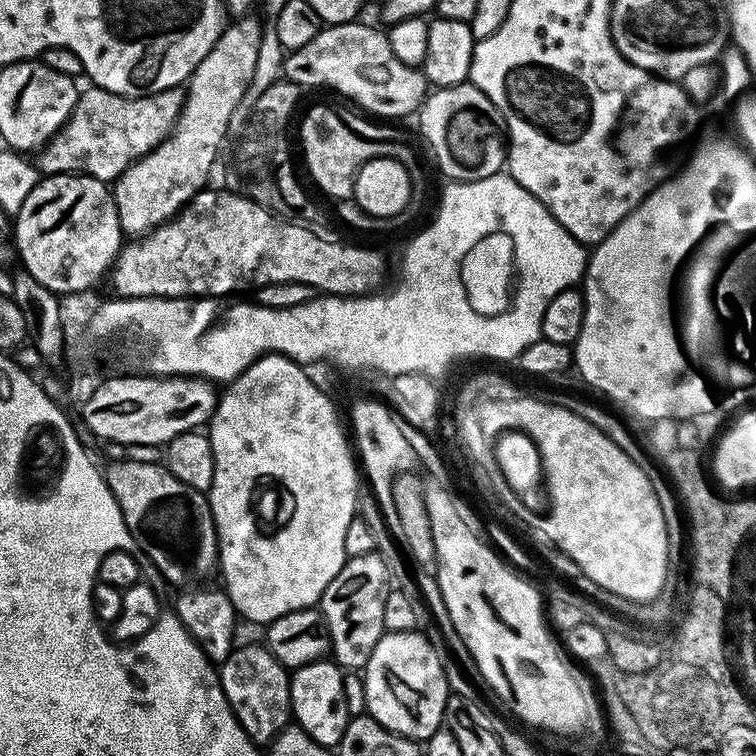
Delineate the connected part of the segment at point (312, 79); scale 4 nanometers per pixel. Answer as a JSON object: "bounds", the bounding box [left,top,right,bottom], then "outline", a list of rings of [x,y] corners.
{"bounds":[283,24,430,116],"outline":[[[330,24],[321,27],[310,42],[301,48],[293,48],[284,57],[283,79],[299,84],[301,89],[333,88],[344,96],[349,96],[356,104],[361,104],[368,112],[376,116],[408,116],[417,111],[426,99],[430,85],[419,67],[399,60],[392,50],[387,35],[383,31],[371,28],[368,24]]]}

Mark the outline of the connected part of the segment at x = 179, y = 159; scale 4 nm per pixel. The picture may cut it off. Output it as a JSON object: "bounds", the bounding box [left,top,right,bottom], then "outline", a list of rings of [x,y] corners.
{"bounds":[111,14,265,238],"outline":[[[256,14],[237,16],[225,27],[224,33],[214,42],[210,54],[198,62],[192,75],[186,81],[184,108],[176,119],[172,132],[150,154],[136,160],[111,185],[112,197],[118,210],[120,231],[125,237],[139,238],[146,232],[153,232],[160,224],[165,224],[177,216],[189,202],[205,191],[208,175],[216,164],[216,155],[224,144],[224,135],[230,132],[230,118],[239,104],[245,103],[248,86],[254,78],[254,65],[258,63],[258,46],[264,37],[265,25],[260,25]]]}

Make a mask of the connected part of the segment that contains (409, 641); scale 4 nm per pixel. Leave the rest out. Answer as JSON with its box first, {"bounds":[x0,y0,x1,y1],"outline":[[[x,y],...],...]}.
{"bounds":[362,632,450,742],"outline":[[[385,632],[384,637],[374,646],[374,654],[366,662],[362,670],[366,702],[364,703],[367,715],[372,716],[379,724],[386,726],[394,734],[404,736],[407,740],[427,742],[432,735],[441,731],[445,723],[444,711],[450,695],[445,661],[440,661],[441,653],[422,634],[415,632]]]}

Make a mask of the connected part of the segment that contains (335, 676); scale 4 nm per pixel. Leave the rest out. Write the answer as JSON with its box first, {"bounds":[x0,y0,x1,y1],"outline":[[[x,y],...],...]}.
{"bounds":[290,658,350,749],"outline":[[[331,658],[311,660],[295,669],[290,676],[292,720],[323,748],[335,749],[339,746],[350,719],[346,710],[344,678],[345,673],[340,665]]]}

